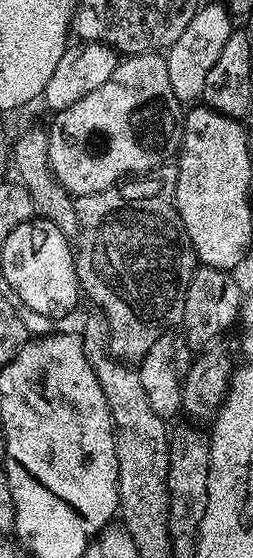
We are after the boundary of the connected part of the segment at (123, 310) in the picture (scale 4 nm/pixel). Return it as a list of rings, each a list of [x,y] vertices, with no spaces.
[[[154,171],[149,175],[139,176],[137,179],[126,179],[121,183],[113,185],[110,189],[105,189],[99,193],[89,193],[75,200],[76,219],[79,223],[78,234],[76,236],[76,264],[78,267],[78,284],[81,292],[86,293],[99,305],[101,316],[106,319],[108,330],[108,352],[110,356],[123,363],[140,363],[144,355],[148,355],[148,347],[160,339],[160,335],[171,332],[175,327],[181,326],[184,315],[184,299],[188,291],[188,283],[192,279],[196,268],[196,258],[194,248],[186,234],[184,223],[178,214],[178,208],[174,202],[174,186],[171,178],[166,178],[162,171]]]

